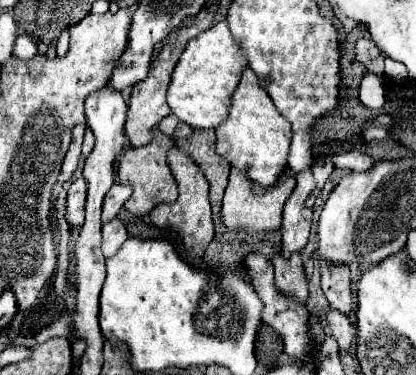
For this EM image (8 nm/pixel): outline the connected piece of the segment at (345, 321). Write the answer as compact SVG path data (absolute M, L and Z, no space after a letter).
M335 307L325 309L325 321L331 329L331 335L337 339L341 353L347 353L349 347L355 345L355 327L347 315L337 311Z

